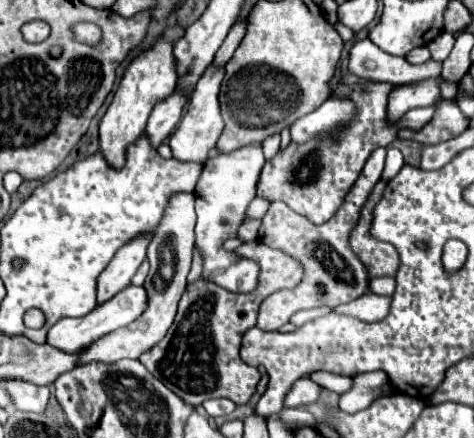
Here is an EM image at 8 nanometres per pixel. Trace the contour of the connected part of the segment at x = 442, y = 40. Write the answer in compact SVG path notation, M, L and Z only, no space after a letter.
M440 33L432 43L428 43L432 59L440 63L450 55L452 47L454 47L454 35L448 35L448 33Z

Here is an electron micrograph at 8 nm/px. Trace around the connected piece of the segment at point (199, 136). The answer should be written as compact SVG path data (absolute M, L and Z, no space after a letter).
M210 63L206 67L206 71L202 73L200 81L196 83L196 89L190 97L190 105L186 115L182 117L178 129L170 135L168 145L174 153L174 159L180 161L198 161L198 159L206 159L208 151L216 145L222 129L224 129L224 121L220 117L220 101L218 101L218 93L220 93L220 83L224 79L224 65L214 65Z

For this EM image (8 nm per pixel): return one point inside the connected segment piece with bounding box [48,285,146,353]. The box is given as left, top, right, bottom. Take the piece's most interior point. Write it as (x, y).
(69, 335)

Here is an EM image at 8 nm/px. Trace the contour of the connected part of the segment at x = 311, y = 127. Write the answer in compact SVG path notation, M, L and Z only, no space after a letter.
M332 97L324 101L324 105L310 115L300 117L292 125L292 141L302 143L304 139L310 139L312 135L328 133L336 129L338 125L347 123L356 114L356 107L352 101L341 97Z

